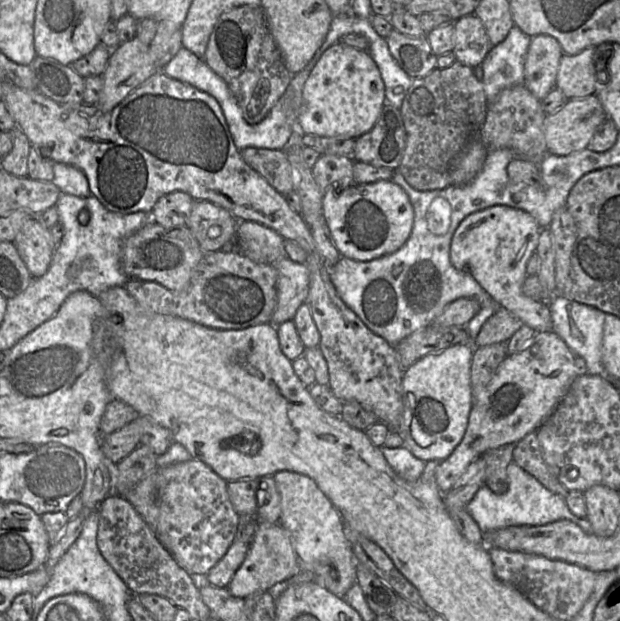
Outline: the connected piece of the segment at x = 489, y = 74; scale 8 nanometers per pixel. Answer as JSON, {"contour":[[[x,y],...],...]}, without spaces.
{"contour":[[[515,24],[507,37],[496,46],[492,46],[483,60],[483,87],[488,104],[504,89],[524,83],[524,65],[531,38]]]}

